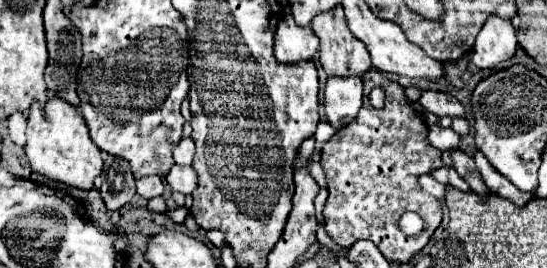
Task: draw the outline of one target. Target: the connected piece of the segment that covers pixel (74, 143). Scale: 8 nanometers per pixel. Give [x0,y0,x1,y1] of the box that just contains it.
[27,99,103,191]

